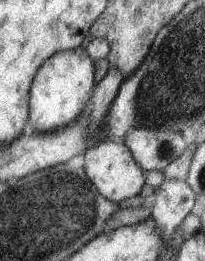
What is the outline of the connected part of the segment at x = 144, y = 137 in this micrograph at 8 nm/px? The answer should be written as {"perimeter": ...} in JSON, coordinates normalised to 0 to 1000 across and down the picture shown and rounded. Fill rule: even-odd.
{"perimeter":[[[668,487],[605,533],[668,632],[702,655],[785,655],[898,586],[922,559],[888,513],[795,494]]]}

